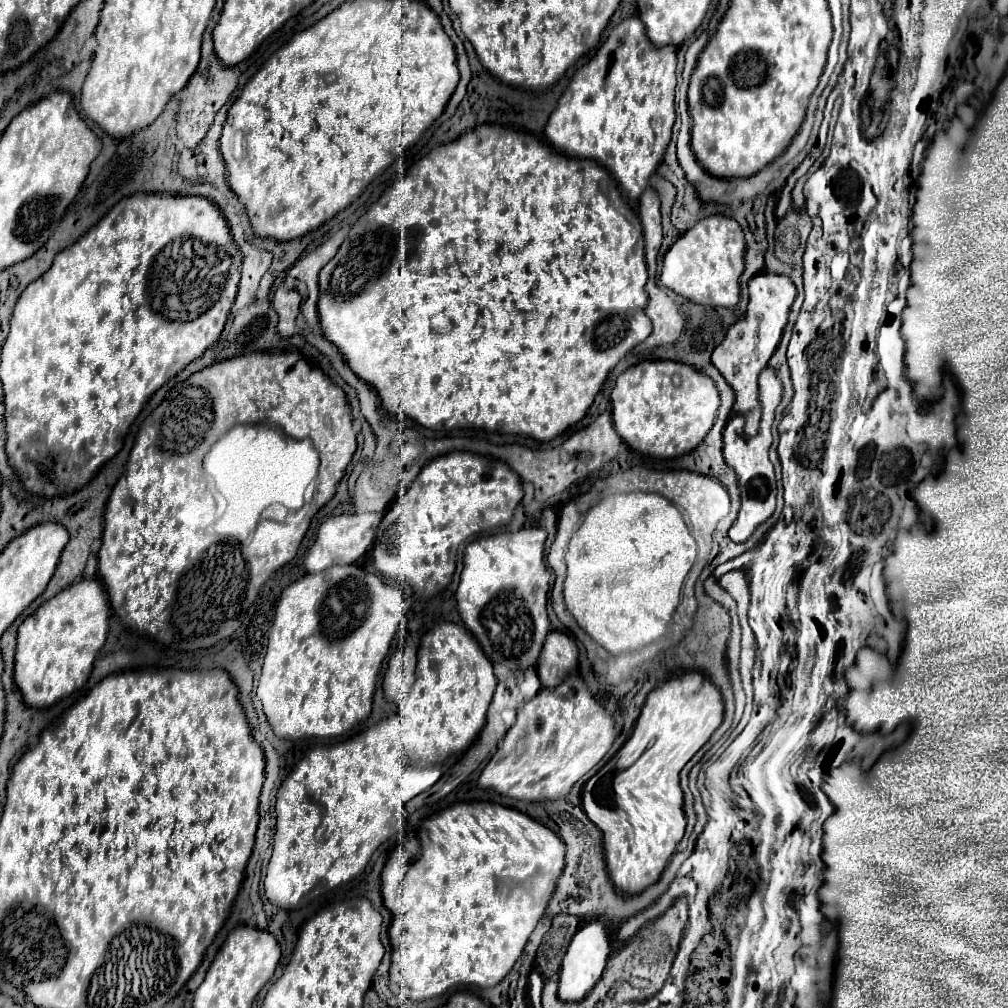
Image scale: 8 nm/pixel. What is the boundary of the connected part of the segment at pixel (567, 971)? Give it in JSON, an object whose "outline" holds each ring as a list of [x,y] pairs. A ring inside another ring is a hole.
{"outline":[[[594,917],[590,919],[586,925],[582,925],[578,929],[578,933],[572,937],[570,941],[570,949],[566,951],[564,959],[562,959],[562,969],[560,969],[560,989],[558,989],[558,997],[562,1001],[580,1001],[588,995],[588,991],[596,985],[596,981],[600,979],[606,961],[610,957],[610,935],[608,935],[608,925],[604,919]]]}

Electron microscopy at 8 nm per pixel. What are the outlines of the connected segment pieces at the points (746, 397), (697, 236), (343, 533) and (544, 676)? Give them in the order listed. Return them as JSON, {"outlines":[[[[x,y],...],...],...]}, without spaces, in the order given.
{"outlines":[[[[764,271],[750,279],[748,289],[750,289],[750,303],[748,303],[746,315],[742,321],[738,321],[730,327],[722,345],[718,345],[718,349],[714,349],[712,363],[720,369],[720,373],[726,377],[726,381],[730,381],[730,385],[734,387],[734,391],[736,391],[734,413],[746,415],[744,431],[748,437],[754,437],[758,433],[758,425],[760,425],[758,375],[768,365],[774,349],[780,343],[782,331],[788,321],[790,307],[796,299],[796,287],[788,275]]],[[[710,215],[688,229],[664,255],[662,285],[698,305],[732,309],[740,301],[740,275],[744,271],[746,243],[738,221]]],[[[344,513],[326,519],[316,535],[314,545],[306,553],[304,567],[308,573],[320,573],[332,565],[348,565],[360,559],[376,537],[376,529],[382,521],[382,513]]],[[[560,631],[548,633],[540,659],[538,659],[538,677],[544,687],[558,687],[564,677],[578,665],[578,647],[576,643]]]]}

